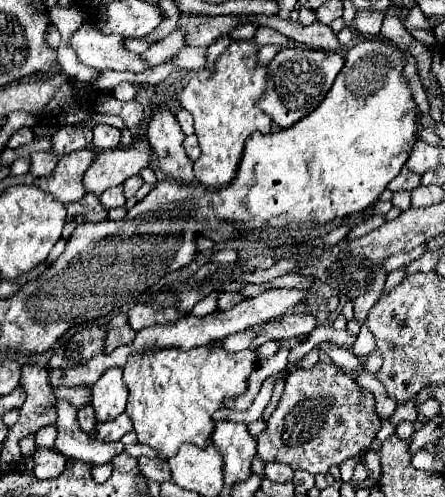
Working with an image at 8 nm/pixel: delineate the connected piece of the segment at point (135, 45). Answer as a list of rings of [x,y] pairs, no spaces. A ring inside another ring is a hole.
[[[137,37],[137,39],[125,39],[125,47],[129,47],[129,51],[133,53],[143,53],[151,47],[151,41],[147,37]]]

